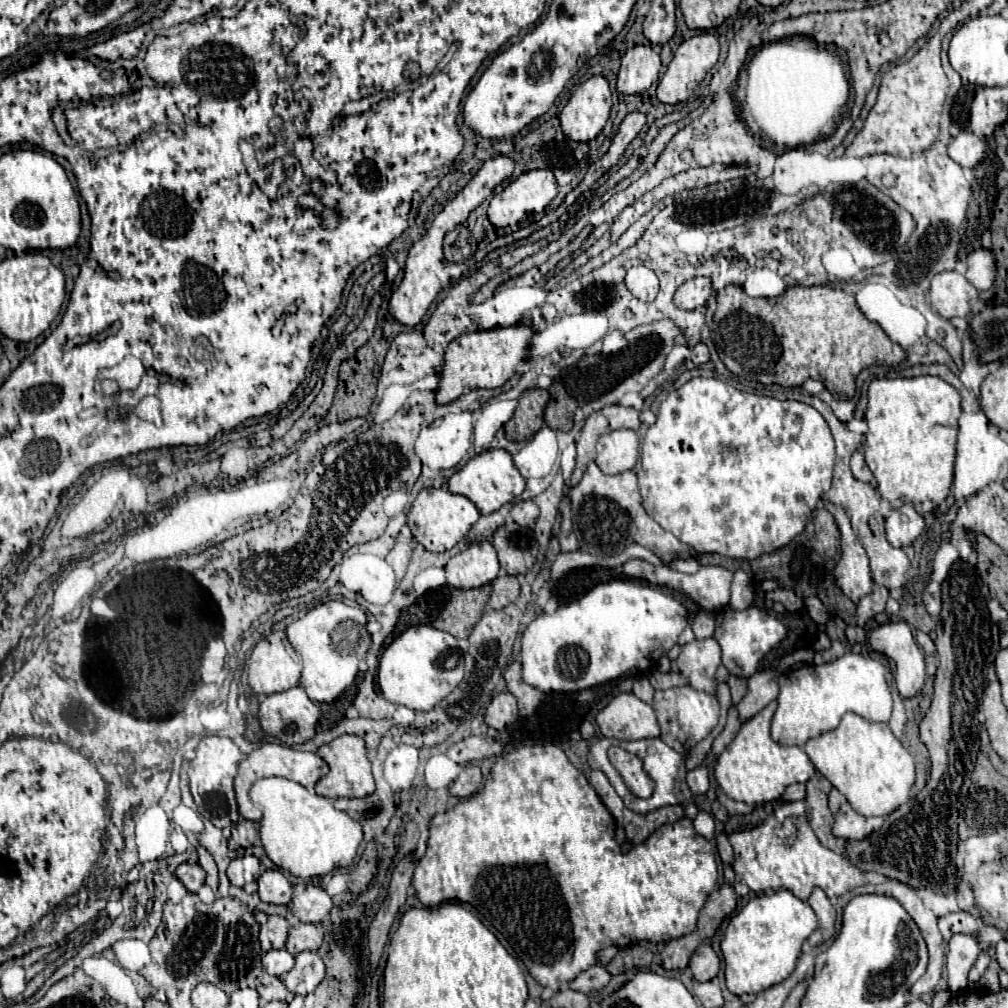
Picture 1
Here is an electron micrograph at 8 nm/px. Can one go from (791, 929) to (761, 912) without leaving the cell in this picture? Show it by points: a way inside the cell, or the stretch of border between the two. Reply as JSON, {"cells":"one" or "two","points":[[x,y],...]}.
{"cells":"one","points":[[776,915]]}

